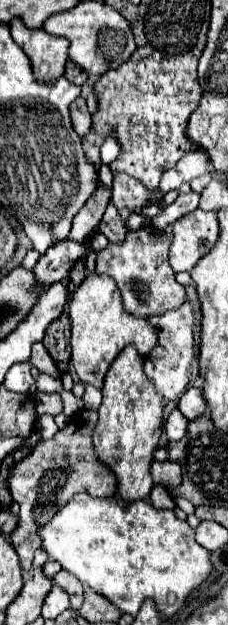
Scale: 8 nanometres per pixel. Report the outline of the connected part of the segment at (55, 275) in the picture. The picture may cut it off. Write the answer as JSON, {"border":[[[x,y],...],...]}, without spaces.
{"border":[[[95,233],[89,241],[83,241],[83,243],[77,243],[77,241],[59,241],[55,245],[51,245],[47,249],[47,253],[43,253],[35,265],[35,277],[39,283],[43,285],[51,285],[53,281],[61,281],[61,279],[67,279],[69,277],[69,271],[71,267],[87,257],[89,253],[97,253],[101,249],[107,247],[107,237],[103,233]]]}

